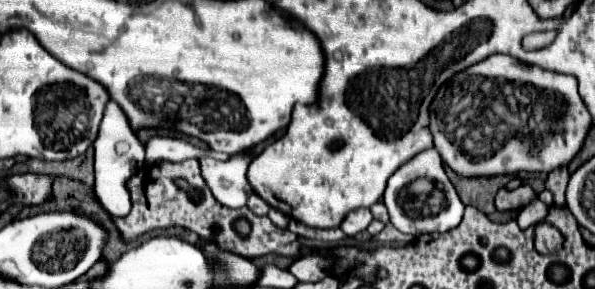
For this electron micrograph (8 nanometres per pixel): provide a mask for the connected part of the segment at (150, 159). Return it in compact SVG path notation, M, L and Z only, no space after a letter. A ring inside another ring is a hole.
M151 138L147 142L147 164L155 164L157 160L167 160L167 162L183 162L189 158L212 157L217 160L225 161L229 156L223 153L215 152L211 149L199 150L191 146L185 140L177 138Z

